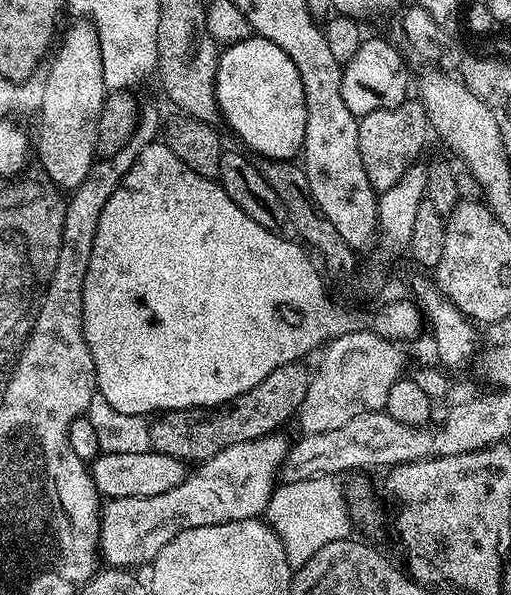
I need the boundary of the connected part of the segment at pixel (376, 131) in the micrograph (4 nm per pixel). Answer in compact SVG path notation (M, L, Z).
M405 101L397 107L387 107L381 111L375 111L369 115L359 116L358 119L358 153L362 153L362 161L366 169L366 177L370 185L378 193L390 189L408 171L412 159L424 147L424 142L430 136L428 115L418 101Z

